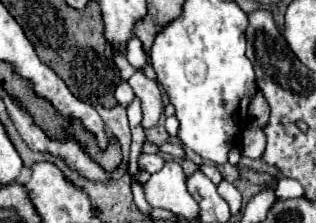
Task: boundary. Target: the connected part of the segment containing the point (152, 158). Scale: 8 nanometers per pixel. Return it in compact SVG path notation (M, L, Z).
M140 155L138 157L138 167L142 171L156 173L162 169L162 165L164 165L164 157L160 157L160 155Z

